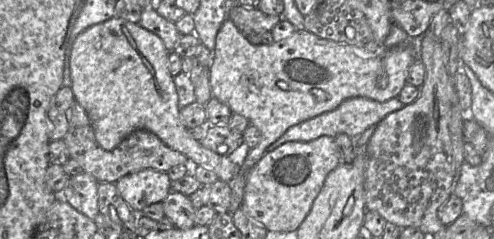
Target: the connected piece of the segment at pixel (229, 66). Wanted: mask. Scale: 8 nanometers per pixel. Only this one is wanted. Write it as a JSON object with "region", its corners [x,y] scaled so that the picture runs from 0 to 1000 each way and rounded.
{"region":[[[460,75],[447,105],[435,172],[435,197],[429,218],[427,268],[421,285],[423,293],[423,343],[429,406],[435,406],[445,427],[457,435],[472,473],[486,477],[494,485],[508,523],[514,523],[528,556],[528,586],[522,607],[506,623],[500,640],[500,657],[484,703],[482,724],[464,757],[464,778],[468,787],[468,849],[462,874],[462,887],[472,900],[476,883],[490,858],[494,787],[498,774],[498,745],[502,720],[520,686],[520,678],[534,653],[540,636],[543,611],[553,594],[565,582],[583,536],[605,519],[617,502],[630,498],[638,485],[644,485],[652,473],[666,469],[682,452],[696,418],[715,410],[715,406],[741,406],[765,427],[779,427],[791,410],[806,406],[814,368],[822,351],[822,322],[826,314],[826,293],[830,276],[842,255],[852,251],[842,243],[840,218],[830,192],[830,163],[822,167],[818,180],[796,192],[791,201],[769,201],[761,213],[743,213],[735,201],[706,188],[700,180],[678,176],[672,167],[650,159],[617,121],[601,121],[585,159],[573,163],[565,176],[555,176],[547,188],[526,184],[512,188],[502,176],[494,142],[474,105],[474,96]]]}

